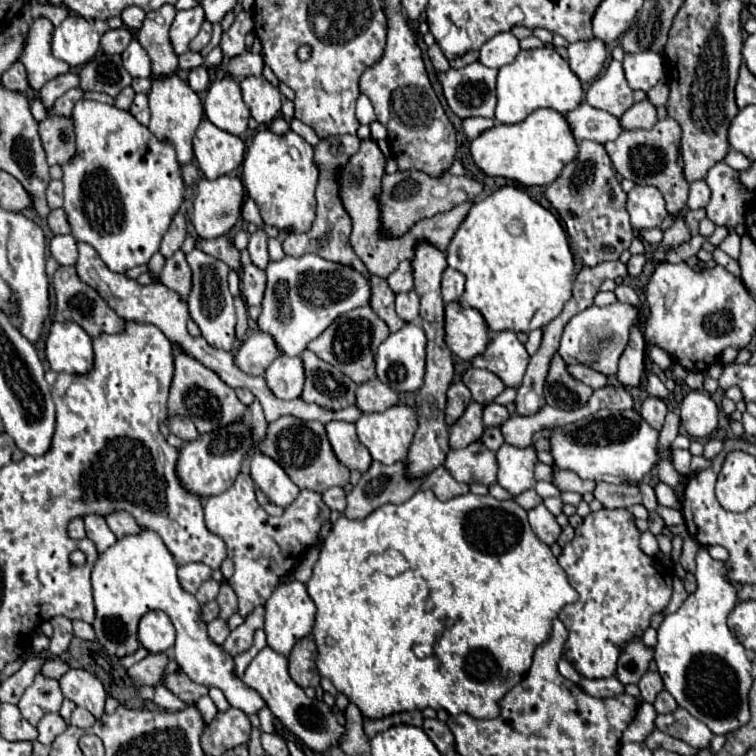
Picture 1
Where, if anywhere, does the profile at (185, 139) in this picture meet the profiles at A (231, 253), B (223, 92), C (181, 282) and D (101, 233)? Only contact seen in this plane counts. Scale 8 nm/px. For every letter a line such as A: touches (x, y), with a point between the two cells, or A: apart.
A: apart
B: touches (203, 106)
C: apart
D: touches (167, 143)

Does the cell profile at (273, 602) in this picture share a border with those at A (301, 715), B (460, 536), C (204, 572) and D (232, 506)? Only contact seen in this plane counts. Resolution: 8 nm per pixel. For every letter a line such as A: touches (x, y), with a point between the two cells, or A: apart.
A: touches (276, 651)
B: touches (315, 607)
C: apart
D: touches (271, 594)

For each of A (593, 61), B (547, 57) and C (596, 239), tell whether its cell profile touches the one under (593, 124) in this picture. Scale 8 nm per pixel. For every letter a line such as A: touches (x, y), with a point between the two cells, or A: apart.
A: apart
B: touches (575, 108)
C: touches (592, 140)

